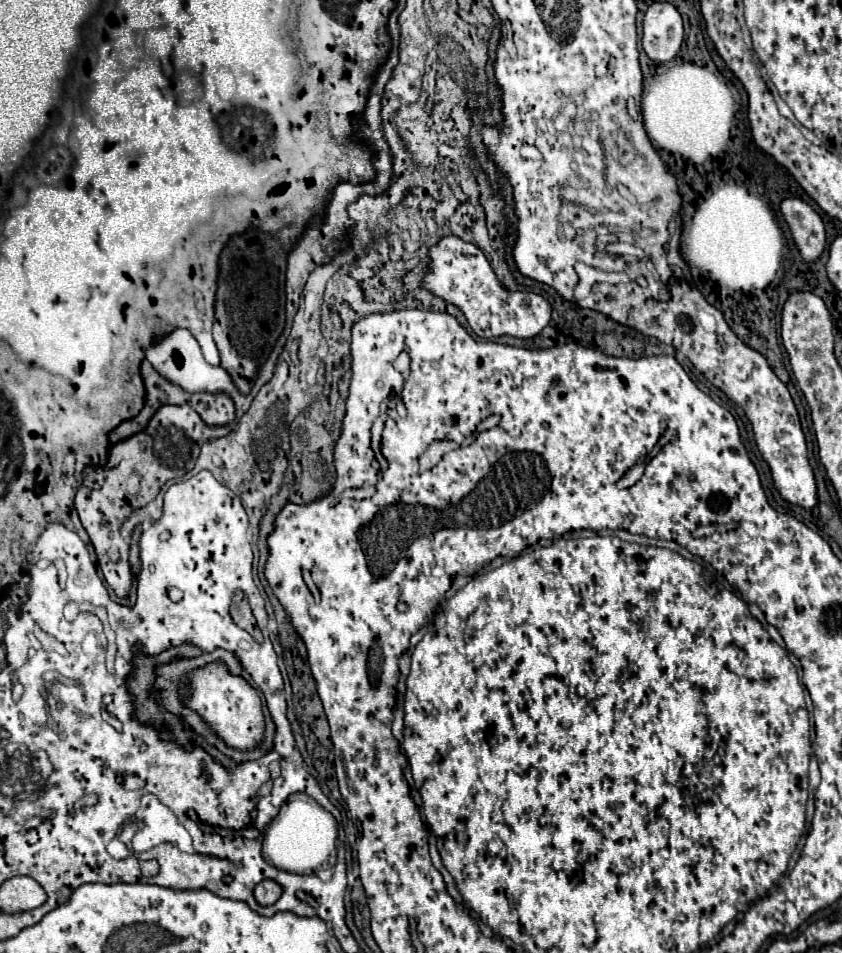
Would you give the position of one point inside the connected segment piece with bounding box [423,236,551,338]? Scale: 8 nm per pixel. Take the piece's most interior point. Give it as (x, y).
(460, 274)

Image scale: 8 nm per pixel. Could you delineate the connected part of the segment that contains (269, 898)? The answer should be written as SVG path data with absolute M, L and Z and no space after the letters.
M263 880L261 884L255 886L255 898L263 906L275 904L281 898L281 894L283 894L283 888L275 880Z

